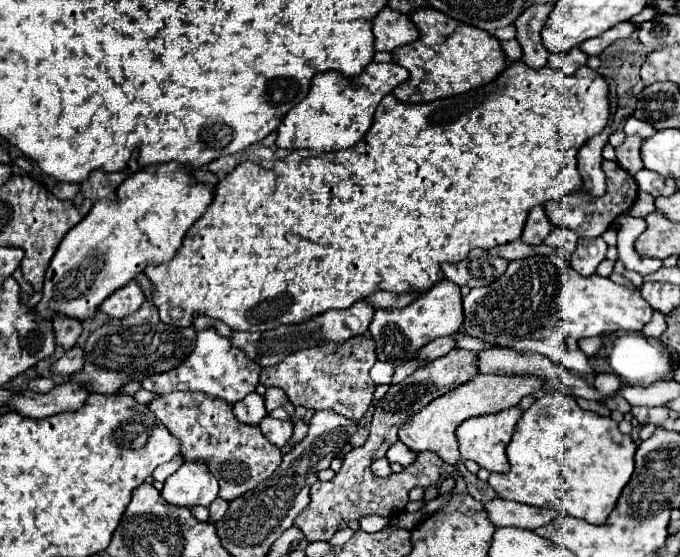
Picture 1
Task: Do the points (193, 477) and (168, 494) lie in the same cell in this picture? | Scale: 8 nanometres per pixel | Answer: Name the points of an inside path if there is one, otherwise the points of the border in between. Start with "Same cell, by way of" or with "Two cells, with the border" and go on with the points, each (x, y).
Same cell, by way of (179, 482)

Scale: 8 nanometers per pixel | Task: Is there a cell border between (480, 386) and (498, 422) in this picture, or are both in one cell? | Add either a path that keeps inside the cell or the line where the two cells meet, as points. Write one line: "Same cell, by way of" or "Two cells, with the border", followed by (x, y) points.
Two cells, with the border (460, 457), (455, 431), (463, 421), (471, 417), (500, 413), (505, 409), (517, 406)

